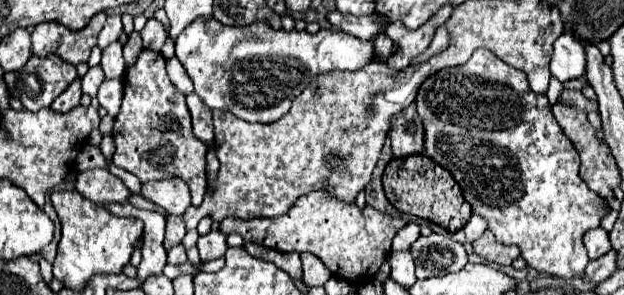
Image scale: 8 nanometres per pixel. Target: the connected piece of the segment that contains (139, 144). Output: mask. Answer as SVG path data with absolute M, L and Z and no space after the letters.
M141 51L137 63L127 71L125 97L119 115L115 117L113 137L117 151L113 163L143 181L153 179L183 179L193 197L193 207L199 207L207 191L207 151L209 147L195 137L191 127L191 115L185 105L185 95L169 81L165 71L165 59L161 53Z

